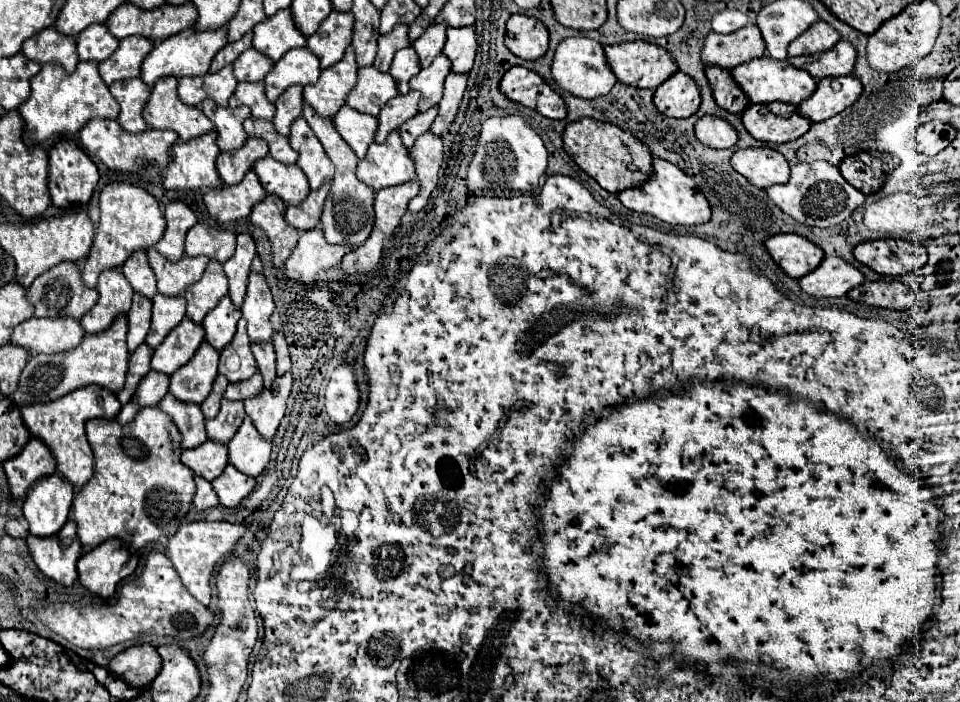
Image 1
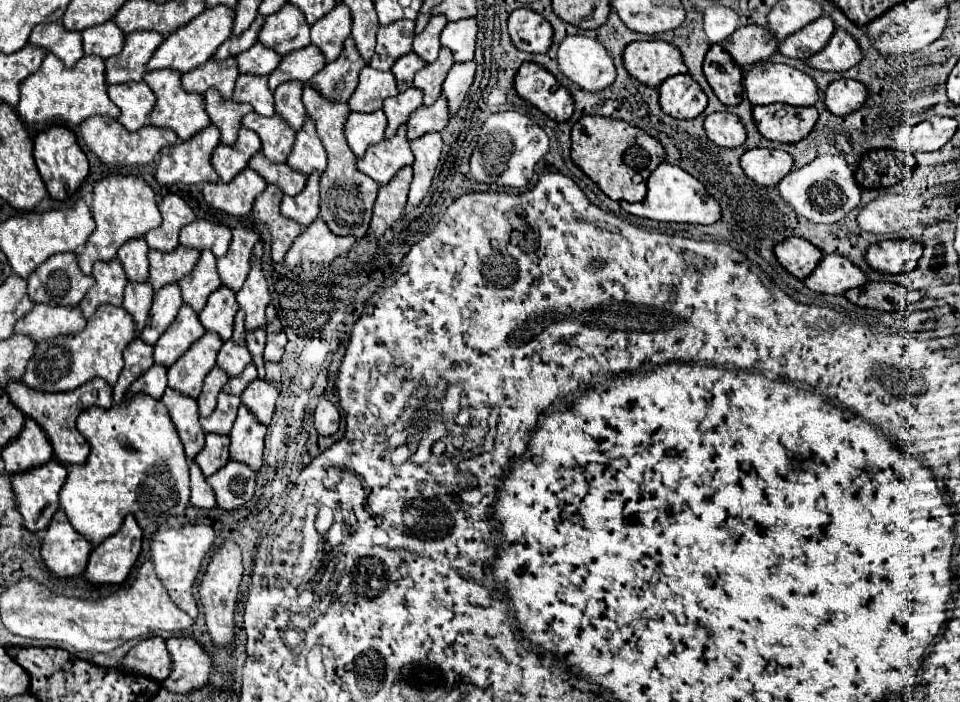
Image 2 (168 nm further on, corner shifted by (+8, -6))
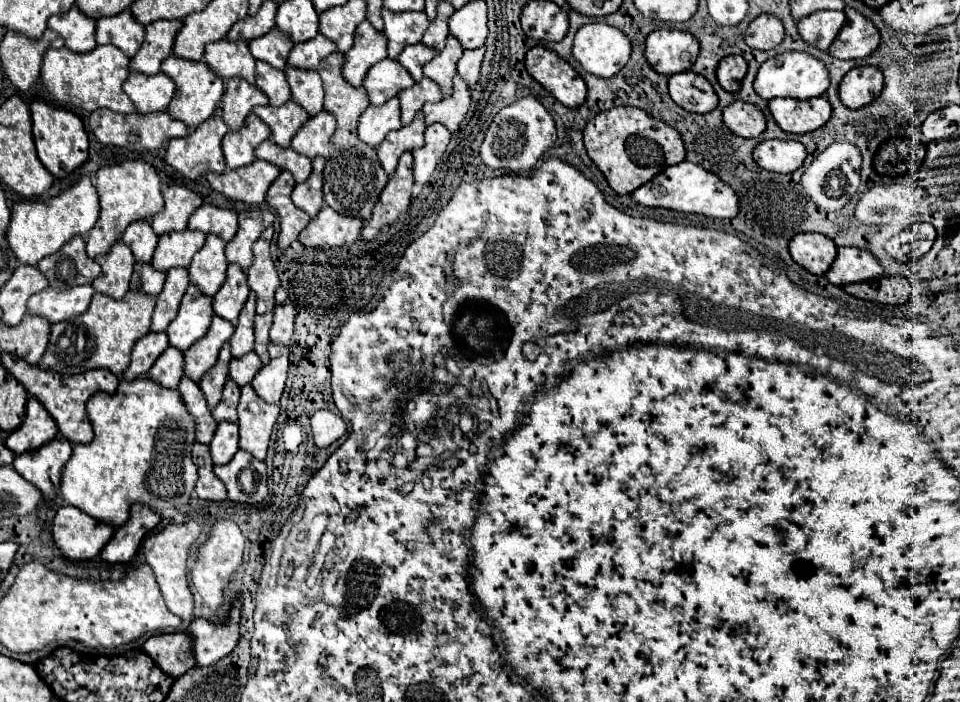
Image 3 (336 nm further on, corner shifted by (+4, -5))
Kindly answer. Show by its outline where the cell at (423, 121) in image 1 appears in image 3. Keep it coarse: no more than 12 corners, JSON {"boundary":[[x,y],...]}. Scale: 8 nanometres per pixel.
{"boundary":[[454,77],[448,99],[426,103],[426,125],[456,131],[470,105],[468,85]]}

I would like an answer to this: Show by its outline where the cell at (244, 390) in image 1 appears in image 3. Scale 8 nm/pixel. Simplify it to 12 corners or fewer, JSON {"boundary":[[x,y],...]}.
{"boundary":[[252,351],[230,361],[230,379],[244,387],[260,371],[258,355]]}

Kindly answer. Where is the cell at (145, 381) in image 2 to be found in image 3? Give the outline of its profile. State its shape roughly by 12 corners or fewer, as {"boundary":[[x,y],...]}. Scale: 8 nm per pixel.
{"boundary":[[168,347],[146,377],[166,389],[176,389],[184,355]]}

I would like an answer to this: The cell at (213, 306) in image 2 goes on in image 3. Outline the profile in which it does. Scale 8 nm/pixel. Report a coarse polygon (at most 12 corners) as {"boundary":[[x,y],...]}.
{"boundary":[[228,265],[228,277],[212,297],[218,317],[236,325],[248,299],[246,273]]}

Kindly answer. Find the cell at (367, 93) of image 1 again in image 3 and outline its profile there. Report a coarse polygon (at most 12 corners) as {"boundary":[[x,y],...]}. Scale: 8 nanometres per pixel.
{"boundary":[[382,59],[362,87],[370,105],[384,105],[412,85],[398,61]]}

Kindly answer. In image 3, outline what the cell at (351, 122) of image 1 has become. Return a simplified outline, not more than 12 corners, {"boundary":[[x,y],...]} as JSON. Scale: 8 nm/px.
{"boundary":[[398,97],[370,105],[358,123],[358,139],[378,147],[386,133],[398,131]]}

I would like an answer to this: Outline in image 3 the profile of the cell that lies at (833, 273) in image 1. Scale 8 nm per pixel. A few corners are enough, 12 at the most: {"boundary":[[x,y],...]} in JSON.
{"boundary":[[838,247],[824,277],[832,285],[884,275],[870,251]]}

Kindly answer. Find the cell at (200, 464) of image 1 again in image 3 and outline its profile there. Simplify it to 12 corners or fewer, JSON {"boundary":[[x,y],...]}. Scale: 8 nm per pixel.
{"boundary":[[218,423],[210,443],[214,465],[238,451],[238,425]]}

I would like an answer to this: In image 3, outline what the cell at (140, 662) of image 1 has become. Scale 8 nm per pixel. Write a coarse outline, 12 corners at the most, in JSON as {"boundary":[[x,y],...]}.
{"boundary":[[188,633],[154,635],[142,651],[170,677],[192,669]]}

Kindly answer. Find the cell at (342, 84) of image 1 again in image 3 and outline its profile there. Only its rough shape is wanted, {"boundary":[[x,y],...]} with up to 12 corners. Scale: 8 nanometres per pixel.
{"boundary":[[368,21],[354,33],[342,77],[360,87],[368,69],[386,59],[384,33]]}

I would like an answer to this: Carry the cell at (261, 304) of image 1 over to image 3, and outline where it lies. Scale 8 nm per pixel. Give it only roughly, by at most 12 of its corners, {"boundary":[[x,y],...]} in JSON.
{"boundary":[[270,239],[254,243],[248,287],[256,293],[256,313],[274,309],[280,287],[270,259]]}

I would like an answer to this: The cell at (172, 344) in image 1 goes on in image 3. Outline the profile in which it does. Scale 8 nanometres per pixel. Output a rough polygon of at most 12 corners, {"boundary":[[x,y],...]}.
{"boundary":[[190,285],[166,329],[170,345],[186,351],[206,335],[212,299]]}

